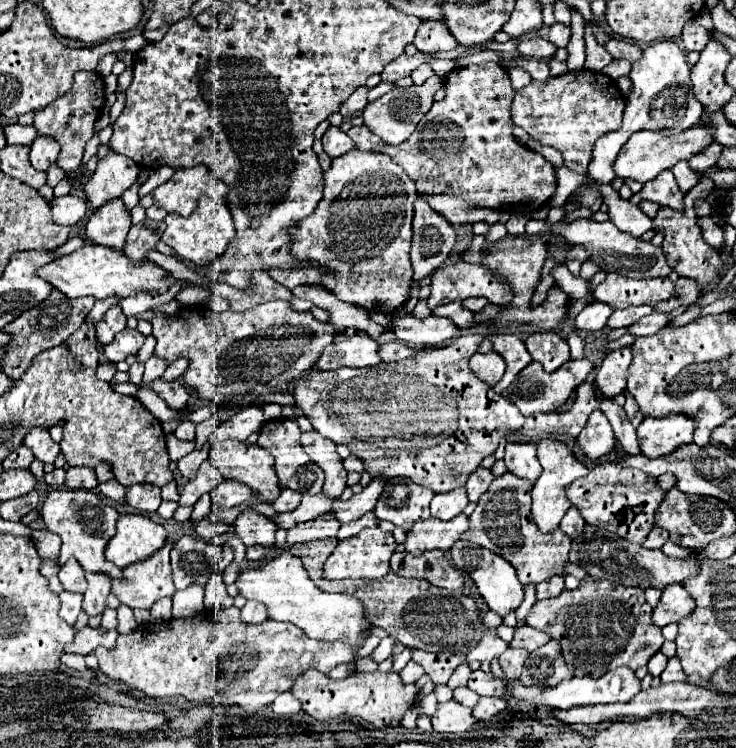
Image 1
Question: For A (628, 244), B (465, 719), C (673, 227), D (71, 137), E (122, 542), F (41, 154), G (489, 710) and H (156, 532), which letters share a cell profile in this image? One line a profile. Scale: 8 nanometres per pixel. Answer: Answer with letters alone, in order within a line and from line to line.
A
B
C
D
E H
F
G

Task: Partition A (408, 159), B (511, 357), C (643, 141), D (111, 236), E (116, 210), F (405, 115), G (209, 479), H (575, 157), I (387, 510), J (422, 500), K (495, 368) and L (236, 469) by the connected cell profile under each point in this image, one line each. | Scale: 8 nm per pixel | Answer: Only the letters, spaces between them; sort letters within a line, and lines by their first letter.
A
B
C
D E
F
G
H
I J
K
L

